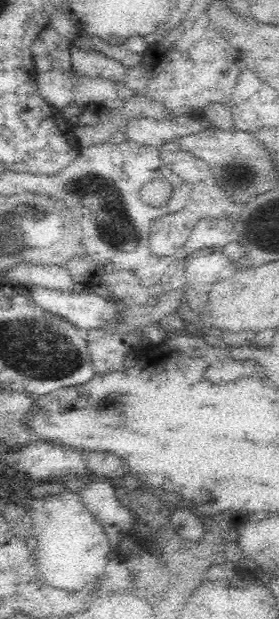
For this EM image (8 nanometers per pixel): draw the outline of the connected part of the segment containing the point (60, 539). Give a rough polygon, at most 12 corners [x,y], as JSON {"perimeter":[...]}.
{"perimeter":[[66,489],[25,498],[47,585],[77,591],[109,563],[103,524]]}

